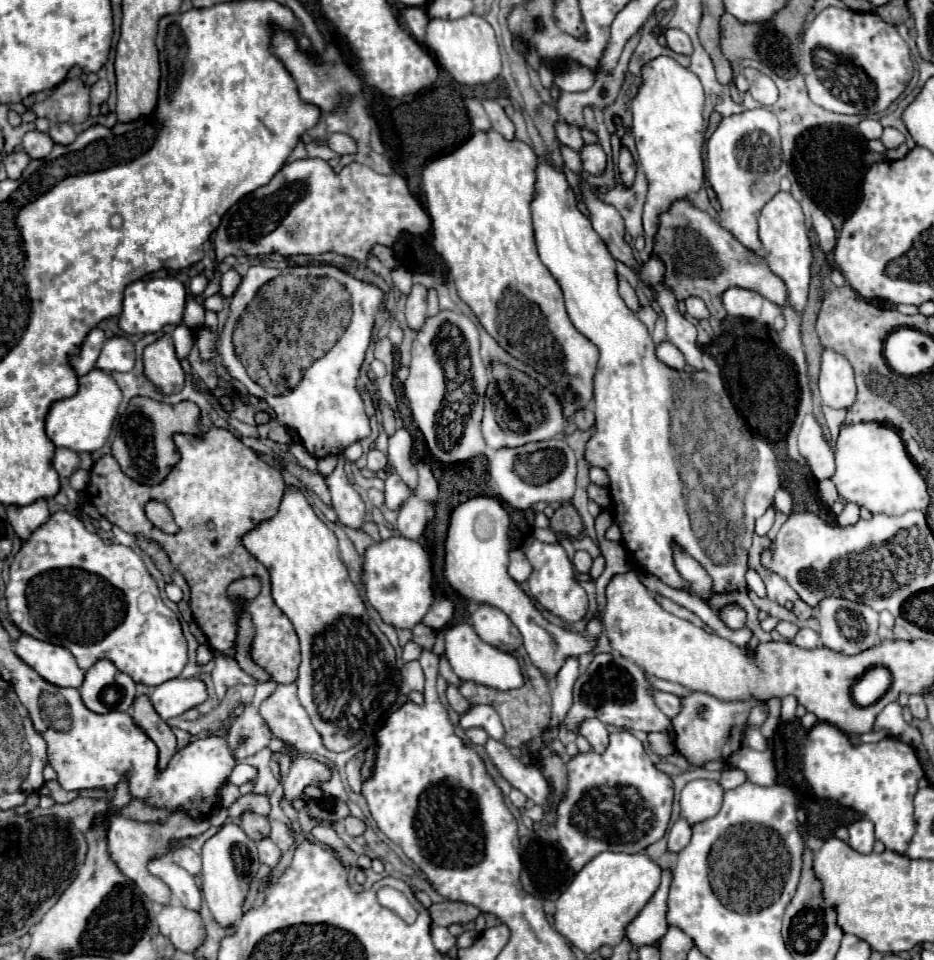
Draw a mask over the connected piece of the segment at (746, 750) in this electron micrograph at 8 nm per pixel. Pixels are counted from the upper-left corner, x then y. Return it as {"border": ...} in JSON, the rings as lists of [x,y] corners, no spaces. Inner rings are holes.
{"border":[[[740,747],[732,757],[728,757],[728,767],[740,767],[748,779],[756,785],[772,785],[774,783],[774,761],[770,751],[754,751],[750,747]]]}

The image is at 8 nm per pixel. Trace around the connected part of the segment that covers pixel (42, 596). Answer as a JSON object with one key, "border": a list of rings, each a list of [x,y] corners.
{"border":[[[68,511],[50,515],[50,519],[38,527],[28,541],[22,543],[10,565],[6,603],[6,617],[22,633],[66,647],[82,669],[90,669],[100,659],[110,659],[136,683],[156,687],[178,677],[188,663],[188,645],[180,621],[160,599],[158,587],[146,571],[142,559],[130,547],[104,543]]]}

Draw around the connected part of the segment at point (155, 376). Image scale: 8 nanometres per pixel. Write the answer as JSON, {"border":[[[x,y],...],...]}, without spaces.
{"border":[[[170,335],[160,337],[144,349],[144,375],[164,395],[178,393],[184,387],[184,371]]]}

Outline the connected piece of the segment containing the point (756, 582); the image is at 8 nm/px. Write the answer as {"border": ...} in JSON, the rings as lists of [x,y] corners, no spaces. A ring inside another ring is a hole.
{"border":[[[748,568],[746,573],[746,581],[749,587],[751,587],[757,595],[766,594],[765,585],[755,570]]]}

